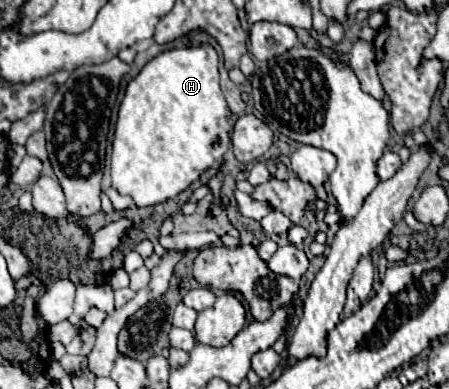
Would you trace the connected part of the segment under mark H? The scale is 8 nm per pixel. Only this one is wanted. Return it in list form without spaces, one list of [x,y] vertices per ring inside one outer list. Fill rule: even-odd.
[[[210,44],[160,52],[146,62],[138,76],[126,86],[112,140],[112,186],[120,194],[130,196],[136,206],[154,206],[178,196],[192,182],[196,182],[202,172],[212,168],[214,162],[222,160],[230,146],[228,114],[230,110],[220,90],[218,54]]]

